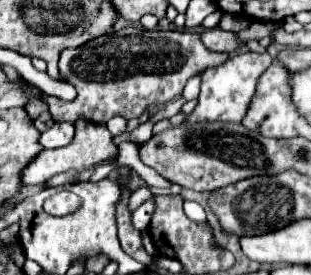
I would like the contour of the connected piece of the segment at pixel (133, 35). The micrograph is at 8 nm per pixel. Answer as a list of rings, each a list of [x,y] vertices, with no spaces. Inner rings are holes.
[[[125,27],[87,41],[81,47],[65,49],[59,59],[59,77],[77,89],[77,97],[73,101],[63,101],[41,91],[41,99],[47,103],[53,121],[73,123],[77,117],[85,117],[85,121],[107,123],[115,115],[129,121],[141,117],[143,111],[153,105],[165,105],[179,97],[191,77],[203,73],[207,67],[221,65],[227,57],[227,53],[205,49],[195,31],[147,31]]]

